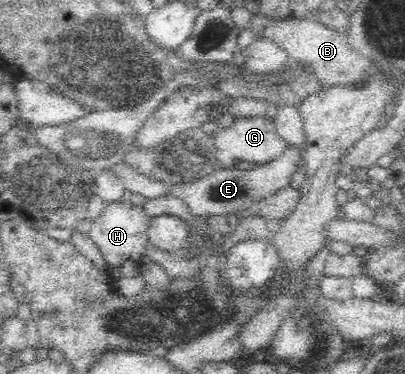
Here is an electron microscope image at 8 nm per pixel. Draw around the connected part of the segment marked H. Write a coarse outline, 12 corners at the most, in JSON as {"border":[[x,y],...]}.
{"border":[[106,205],[87,235],[107,265],[145,256],[143,205]]}

